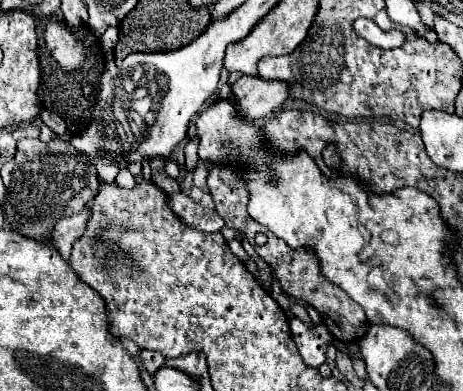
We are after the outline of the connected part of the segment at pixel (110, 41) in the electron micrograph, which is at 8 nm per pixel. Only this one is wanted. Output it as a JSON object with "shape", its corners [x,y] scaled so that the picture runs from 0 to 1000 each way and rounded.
{"shape":[[[235,69],[216,100],[216,113],[227,136],[242,136],[257,102],[257,69]]]}

